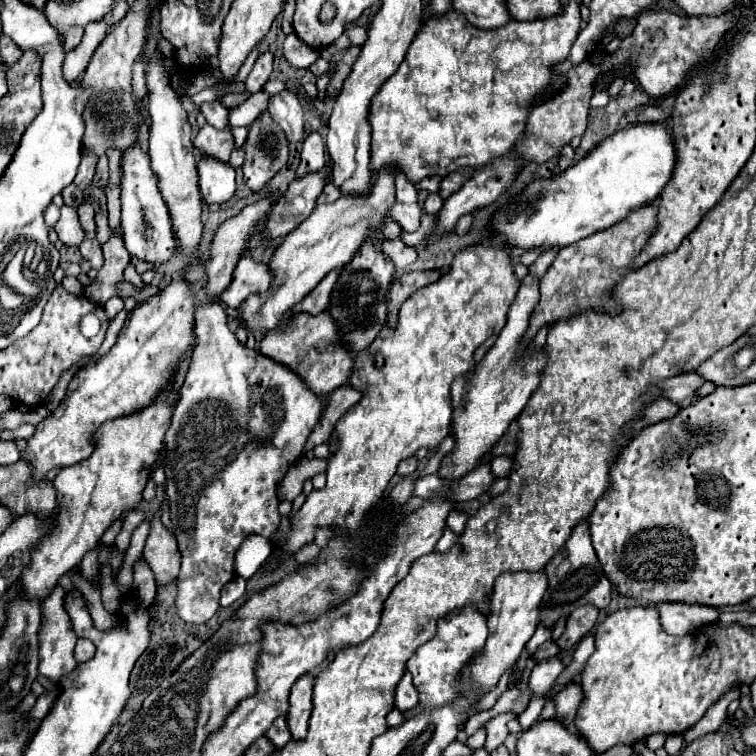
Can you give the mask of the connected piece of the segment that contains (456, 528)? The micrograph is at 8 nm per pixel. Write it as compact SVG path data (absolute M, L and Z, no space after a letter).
M452 510L450 512L450 516L448 516L448 528L454 532L454 534L462 534L462 530L464 530L464 524L466 524L466 520L468 520L468 516L466 514L462 514L462 512L456 512L456 510Z

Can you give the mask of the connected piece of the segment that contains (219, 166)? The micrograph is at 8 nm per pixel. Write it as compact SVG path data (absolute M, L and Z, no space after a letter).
M208 156L198 158L198 174L200 174L200 192L206 204L222 204L228 202L236 192L234 168L226 162L218 162Z

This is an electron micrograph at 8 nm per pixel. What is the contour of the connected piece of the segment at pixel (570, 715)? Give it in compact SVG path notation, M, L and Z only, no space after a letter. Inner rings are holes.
M578 682L568 684L562 692L556 694L556 716L560 722L564 722L566 726L574 724L576 712L578 712L578 704L582 704L582 688Z

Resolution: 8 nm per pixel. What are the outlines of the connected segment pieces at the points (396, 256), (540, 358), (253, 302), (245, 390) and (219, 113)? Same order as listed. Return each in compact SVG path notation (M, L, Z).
M396 236L396 238L384 238L382 240L382 250L386 252L386 256L390 256L390 260L396 266L396 270L408 270L410 264L418 256L416 248L414 246L406 246L400 236Z
M526 276L520 284L520 290L516 294L514 304L510 306L508 312L508 322L504 330L500 332L496 344L490 348L490 352L484 356L480 364L476 364L474 372L460 376L454 380L454 388L450 390L452 404L454 404L454 424L452 426L452 438L454 438L454 448L448 452L438 470L438 478L446 482L460 480L466 476L466 472L472 472L482 456L500 440L500 436L506 432L510 422L522 412L526 406L528 398L532 396L534 388L538 388L538 374L542 372L546 364L544 352L536 354L522 354L522 358L516 358L518 346L522 342L522 336L528 328L530 314L534 306L540 300L540 290L538 290L538 278Z
M380 170L376 174L374 188L366 196L342 196L342 192L332 182L328 182L320 198L322 204L318 204L310 218L306 218L294 232L284 236L282 244L268 260L266 266L274 276L274 284L270 284L270 288L262 294L248 296L248 300L244 300L238 308L240 320L250 330L274 330L286 312L298 304L330 270L340 268L352 260L366 236L380 236L380 222L386 218L386 210L394 204L394 170Z
M202 302L196 308L196 346L174 420L166 432L164 472L166 496L172 512L172 528L182 554L182 568L176 578L176 612L184 622L208 622L218 610L220 590L236 576L236 550L250 534L270 538L280 526L276 488L288 468L302 456L304 444L324 412L324 400L308 392L304 380L290 368L266 358L258 350L242 346L226 324L224 304Z
M210 102L200 108L200 112L206 116L208 124L214 128L228 128L228 108L224 108L220 102Z

